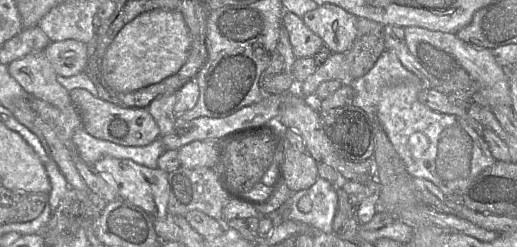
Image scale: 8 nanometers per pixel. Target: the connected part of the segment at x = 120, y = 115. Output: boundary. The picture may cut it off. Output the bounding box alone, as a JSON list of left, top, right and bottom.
[70,88,161,147]

